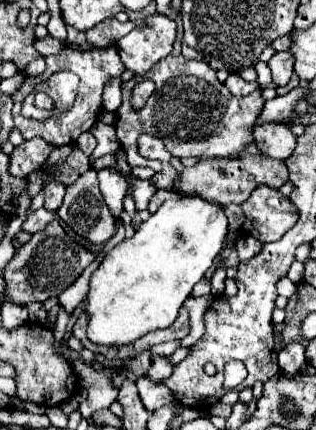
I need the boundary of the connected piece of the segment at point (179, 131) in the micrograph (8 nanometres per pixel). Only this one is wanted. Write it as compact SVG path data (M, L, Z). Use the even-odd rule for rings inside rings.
M169 55L161 59L147 75L133 77L131 81L121 85L123 103L117 109L117 139L127 153L127 161L131 167L149 167L155 173L161 171L159 161L151 161L139 155L137 139L139 135L151 135L165 143L167 151L175 157L237 157L253 143L253 123L257 121L265 99L261 97L261 89L247 97L235 97L227 91L223 83L219 83L215 71L203 61L191 61L183 55ZM141 81L153 81L155 91L147 99L143 109L133 109L133 87Z

